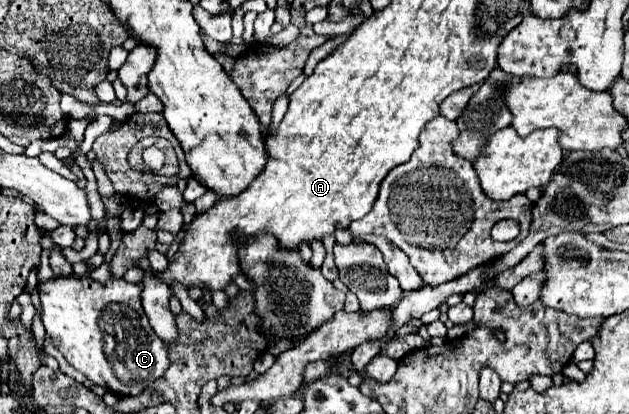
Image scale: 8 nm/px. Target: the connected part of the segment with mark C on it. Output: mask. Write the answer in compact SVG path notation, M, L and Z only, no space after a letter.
M56 277L40 285L40 303L42 303L42 323L46 333L52 337L54 347L64 355L64 359L80 373L86 375L94 385L106 387L108 391L134 397L148 389L162 373L168 369L168 347L162 345L162 339L150 329L148 317L140 305L140 283L128 283L124 279L108 279L108 283L96 283L90 277Z

